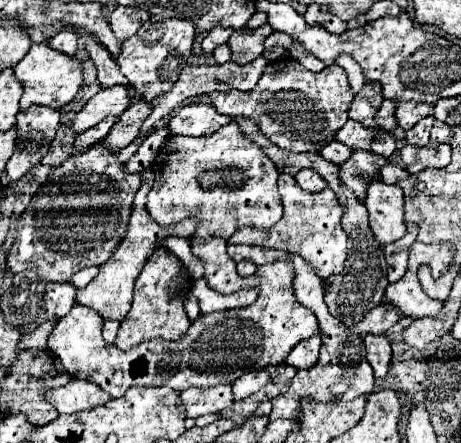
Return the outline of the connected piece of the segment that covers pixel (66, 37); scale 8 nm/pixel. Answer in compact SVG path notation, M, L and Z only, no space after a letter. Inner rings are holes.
M60 31L56 37L52 37L48 41L48 45L52 49L56 49L56 51L72 57L72 55L76 55L76 39L78 39L78 35L74 31Z

